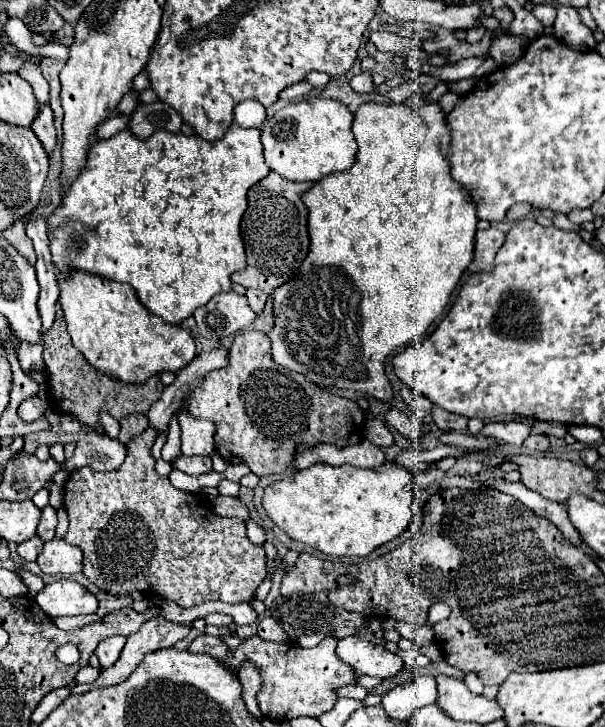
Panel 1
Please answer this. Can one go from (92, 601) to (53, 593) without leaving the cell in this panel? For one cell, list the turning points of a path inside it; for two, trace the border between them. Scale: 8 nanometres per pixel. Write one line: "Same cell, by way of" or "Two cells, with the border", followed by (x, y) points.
Same cell, by way of (91, 601)

